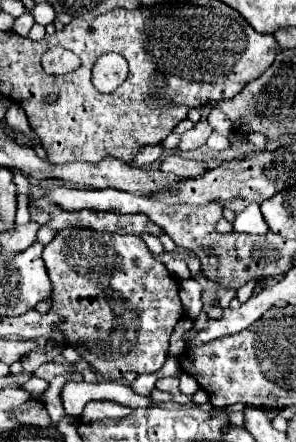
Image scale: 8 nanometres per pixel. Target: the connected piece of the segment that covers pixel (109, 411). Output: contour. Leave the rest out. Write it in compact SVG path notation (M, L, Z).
M91 401L83 414L81 414L81 422L89 424L93 420L103 420L103 418L119 418L119 416L127 416L131 414L131 408L110 401Z

